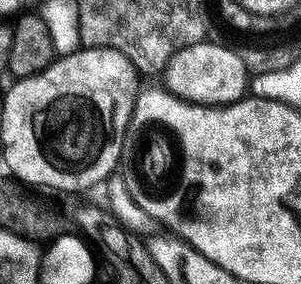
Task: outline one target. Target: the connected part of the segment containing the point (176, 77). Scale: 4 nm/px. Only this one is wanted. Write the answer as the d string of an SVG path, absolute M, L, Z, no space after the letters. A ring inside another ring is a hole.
M204 40L193 44L189 48L181 48L170 60L166 70L162 71L166 89L176 94L184 102L195 102L198 106L230 106L231 103L239 101L249 90L249 75L242 63L242 53L234 52L227 46L218 46L212 40Z

